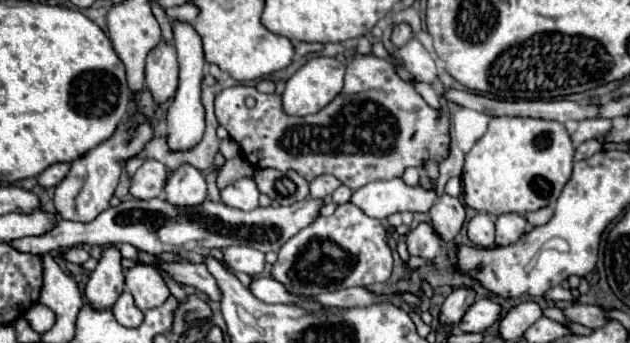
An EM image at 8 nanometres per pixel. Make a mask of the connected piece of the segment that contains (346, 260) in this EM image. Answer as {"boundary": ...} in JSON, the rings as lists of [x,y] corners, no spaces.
{"boundary":[[[352,202],[340,204],[338,210],[324,218],[320,216],[314,224],[300,230],[296,236],[292,236],[278,252],[278,260],[272,264],[272,278],[282,282],[284,288],[302,298],[316,298],[324,292],[334,292],[350,286],[372,286],[378,282],[386,282],[392,274],[392,252],[386,242],[386,228],[380,220],[366,216],[358,206]]]}

